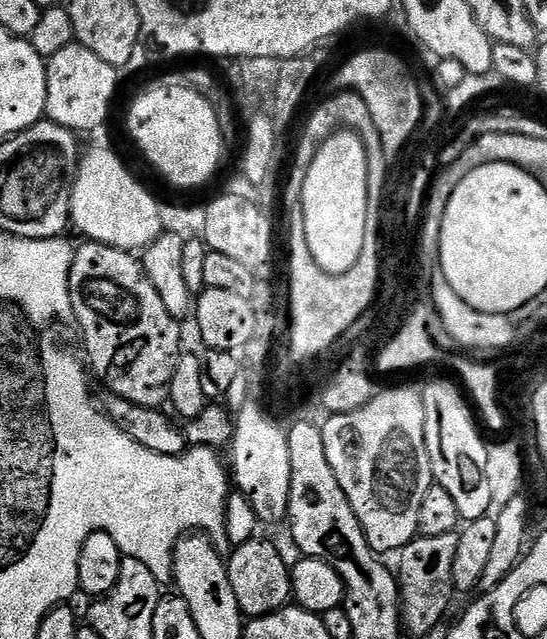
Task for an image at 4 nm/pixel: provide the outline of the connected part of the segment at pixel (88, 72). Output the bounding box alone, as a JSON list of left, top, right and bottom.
[45,43,118,134]

